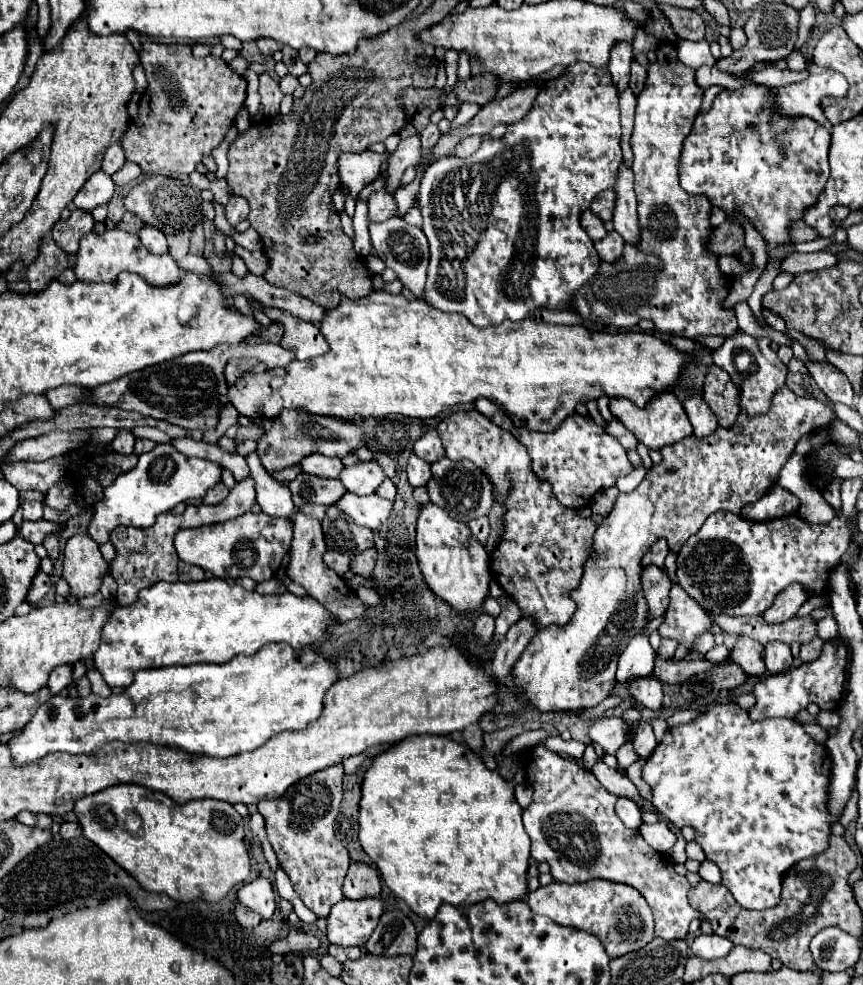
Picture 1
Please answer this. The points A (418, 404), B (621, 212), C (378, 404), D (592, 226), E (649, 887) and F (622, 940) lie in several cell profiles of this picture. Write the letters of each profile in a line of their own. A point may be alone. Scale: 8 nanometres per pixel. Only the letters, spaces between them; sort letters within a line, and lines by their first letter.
A C
B
D
E
F

